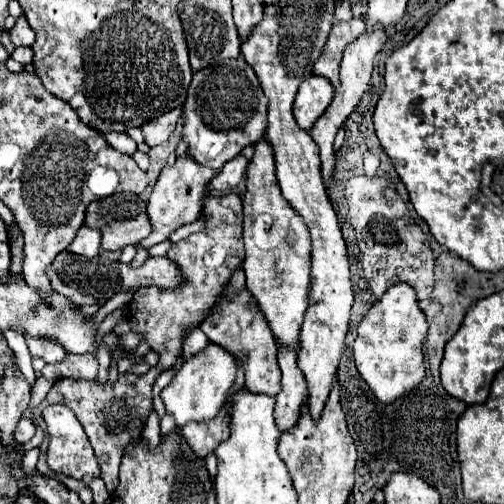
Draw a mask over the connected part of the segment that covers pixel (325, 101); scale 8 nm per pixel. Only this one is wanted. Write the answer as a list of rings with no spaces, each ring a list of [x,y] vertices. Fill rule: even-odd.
[[[308,76],[296,94],[294,102],[294,118],[300,128],[310,130],[310,126],[322,116],[322,112],[332,102],[334,88],[322,76]]]

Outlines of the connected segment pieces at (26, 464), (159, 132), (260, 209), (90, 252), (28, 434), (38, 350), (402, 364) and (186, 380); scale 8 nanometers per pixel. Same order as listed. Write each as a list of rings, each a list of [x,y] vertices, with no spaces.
[[[38,448],[26,452],[26,456],[22,458],[22,470],[24,470],[26,478],[34,472],[34,468],[36,468],[36,460],[38,460]]]
[[[178,108],[178,110],[170,110],[168,114],[162,114],[150,122],[142,124],[142,134],[146,138],[146,144],[150,144],[150,146],[162,144],[174,132],[180,116],[182,116],[182,110]]]
[[[266,140],[256,144],[254,158],[248,166],[248,184],[244,204],[244,272],[246,288],[254,294],[278,348],[300,350],[300,326],[308,308],[310,286],[310,234],[298,212],[286,202],[276,182],[274,152]]]
[[[82,226],[76,234],[76,238],[70,242],[68,250],[72,254],[84,256],[84,258],[94,258],[100,252],[100,234],[96,230],[90,230],[90,228]]]
[[[22,418],[22,420],[16,424],[16,428],[14,428],[14,442],[16,442],[16,444],[24,444],[24,442],[28,442],[28,440],[34,436],[34,432],[36,432],[34,424],[32,424],[28,418]]]
[[[26,334],[26,344],[30,348],[32,356],[38,356],[46,362],[60,362],[66,358],[66,350],[62,350],[62,346],[58,346],[58,342],[54,342],[48,336],[30,336]]]
[[[394,284],[384,296],[366,312],[358,326],[354,342],[354,360],[360,376],[368,382],[374,396],[380,402],[394,402],[422,382],[424,378],[424,356],[422,344],[428,332],[424,312],[418,308],[416,292],[410,284]]]
[[[208,342],[208,346],[200,354],[192,356],[188,362],[184,362],[184,366],[178,370],[176,378],[172,380],[172,384],[160,392],[160,398],[166,406],[166,412],[170,416],[174,416],[176,428],[184,428],[192,420],[194,422],[212,420],[224,406],[226,394],[232,388],[234,380],[236,380],[234,356],[230,356],[228,350]]]

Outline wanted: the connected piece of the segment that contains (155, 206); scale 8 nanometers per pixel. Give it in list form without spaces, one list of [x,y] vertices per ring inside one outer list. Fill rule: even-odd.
[[[184,154],[182,158],[176,160],[174,166],[164,166],[152,194],[150,194],[150,200],[148,200],[148,208],[146,208],[146,214],[150,218],[150,224],[152,224],[152,232],[148,238],[144,238],[142,242],[136,244],[136,248],[152,248],[154,244],[166,240],[176,228],[184,226],[184,224],[190,224],[194,220],[198,220],[200,212],[202,212],[202,198],[204,198],[204,192],[206,192],[206,186],[208,182],[216,176],[218,172],[214,170],[208,170],[200,164],[196,164],[188,154]]]

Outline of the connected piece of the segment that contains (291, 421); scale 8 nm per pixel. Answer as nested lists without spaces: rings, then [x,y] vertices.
[[[280,350],[278,364],[282,370],[282,390],[276,396],[276,428],[280,432],[286,432],[298,422],[300,412],[306,406],[308,394],[302,372],[298,372],[296,354]]]

